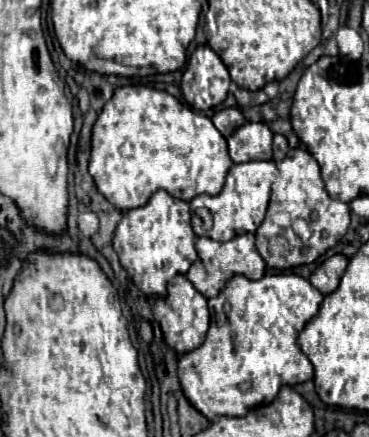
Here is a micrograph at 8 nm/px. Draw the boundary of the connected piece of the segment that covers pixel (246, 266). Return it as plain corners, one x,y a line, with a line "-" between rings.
242,234
242,236
236,236
228,242
216,242
212,238
198,238
196,252
198,252
198,260
190,266
186,278
206,298
218,296
218,292
224,288
226,280
230,280
236,274
242,274
250,280
260,280
264,276
266,264
254,246
254,234

